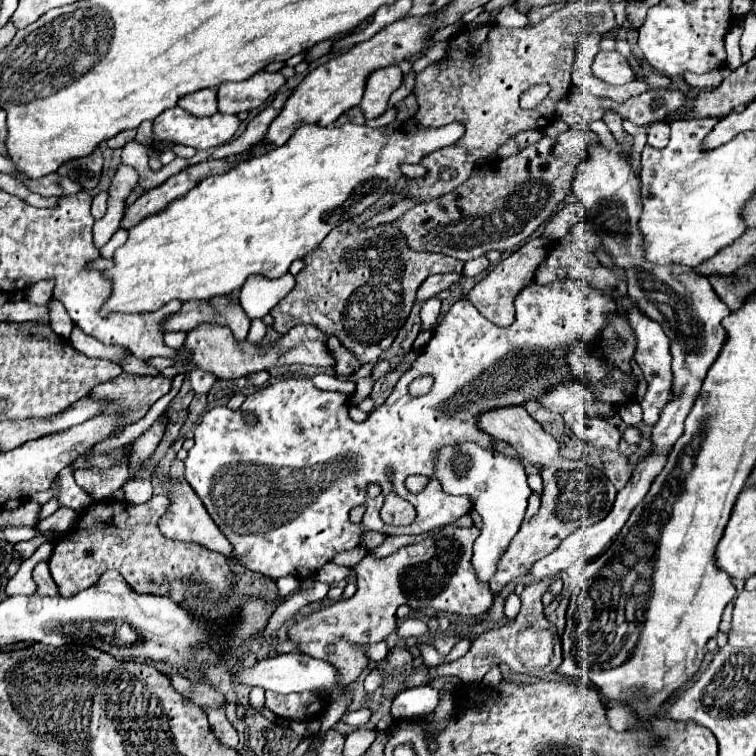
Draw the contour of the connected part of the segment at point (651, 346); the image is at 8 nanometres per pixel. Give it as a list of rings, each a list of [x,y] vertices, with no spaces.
[[[628,297],[622,299],[622,307],[628,309],[628,319],[630,319],[630,325],[634,327],[634,333],[638,335],[638,347],[636,347],[636,363],[648,383],[648,389],[644,393],[644,399],[640,401],[642,405],[642,411],[644,411],[644,417],[642,417],[642,423],[646,425],[656,425],[658,419],[660,419],[660,413],[662,409],[672,401],[672,355],[670,355],[670,341],[666,339],[666,335],[662,335],[662,327],[658,327],[658,323],[654,323],[652,319],[646,319],[644,313],[640,313],[636,307],[630,307],[630,301]]]

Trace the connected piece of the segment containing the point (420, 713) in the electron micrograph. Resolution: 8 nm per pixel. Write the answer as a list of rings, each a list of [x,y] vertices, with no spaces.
[[[416,687],[406,689],[394,695],[392,699],[392,717],[424,717],[430,715],[438,705],[438,691],[434,687]]]

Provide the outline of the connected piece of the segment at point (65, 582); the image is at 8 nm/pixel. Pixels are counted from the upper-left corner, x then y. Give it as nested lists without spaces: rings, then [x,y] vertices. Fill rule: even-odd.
[[[154,495],[144,505],[126,501],[98,501],[80,513],[76,525],[68,535],[60,535],[52,557],[48,559],[52,579],[56,581],[60,595],[70,597],[92,587],[100,575],[108,569],[122,573],[126,583],[136,593],[170,597],[176,603],[200,597],[212,601],[216,597],[228,597],[234,589],[234,575],[224,555],[208,551],[202,545],[178,543],[166,539],[158,531],[158,519],[168,507],[166,495]],[[92,551],[92,555],[86,555]]]

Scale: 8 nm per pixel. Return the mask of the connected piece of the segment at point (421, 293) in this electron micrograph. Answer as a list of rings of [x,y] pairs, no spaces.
[[[444,273],[444,275],[430,275],[424,283],[422,283],[422,287],[418,289],[418,295],[416,295],[416,301],[426,301],[426,299],[430,299],[430,297],[434,297],[434,295],[438,295],[440,291],[444,291],[444,289],[448,289],[450,285],[454,285],[456,281],[460,279],[460,275],[458,273]]]

